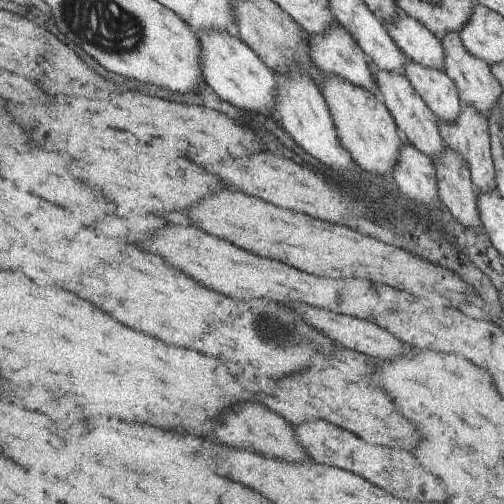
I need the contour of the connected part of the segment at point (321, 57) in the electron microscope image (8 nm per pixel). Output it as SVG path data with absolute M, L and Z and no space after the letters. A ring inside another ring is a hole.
M335 21L327 33L315 37L309 36L309 38L310 51L317 67L327 75L336 75L351 82L354 86L364 87L366 90L379 94L370 58L361 49L360 44L352 38L352 34L339 22Z

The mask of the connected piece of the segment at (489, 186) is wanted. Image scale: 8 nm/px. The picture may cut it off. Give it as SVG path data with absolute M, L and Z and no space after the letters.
M461 103L460 117L455 123L439 122L440 138L445 148L455 151L464 160L468 166L468 172L471 176L472 184L477 189L477 194L486 194L496 189L494 170L495 164L492 162L491 140L488 134L488 122L476 108Z

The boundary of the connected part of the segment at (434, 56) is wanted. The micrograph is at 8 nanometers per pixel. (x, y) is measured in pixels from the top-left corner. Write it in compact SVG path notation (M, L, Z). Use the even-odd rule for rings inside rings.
M397 8L393 21L383 20L385 31L401 53L413 63L444 72L444 48L423 24Z

